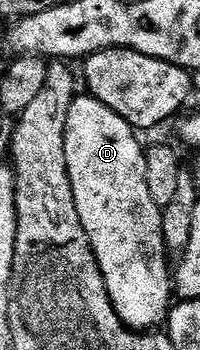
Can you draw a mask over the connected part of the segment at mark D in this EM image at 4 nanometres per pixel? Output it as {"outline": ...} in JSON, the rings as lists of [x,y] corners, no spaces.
{"outline":[[[76,96],[73,104],[69,108],[69,120],[65,128],[65,164],[69,172],[69,180],[73,188],[73,200],[77,204],[77,216],[81,216],[81,224],[85,228],[85,236],[89,236],[91,247],[95,253],[97,264],[101,268],[101,276],[105,280],[105,288],[109,292],[109,300],[113,304],[113,308],[117,312],[117,316],[128,328],[136,332],[151,332],[168,321],[173,305],[173,270],[167,267],[169,255],[167,245],[163,239],[161,232],[161,220],[163,219],[163,211],[153,200],[152,194],[149,193],[149,184],[145,176],[145,146],[139,143],[140,135],[134,126],[130,126],[121,116],[117,116],[117,112],[113,112],[109,108],[105,108],[105,104],[101,104],[101,100],[90,96]]]}

